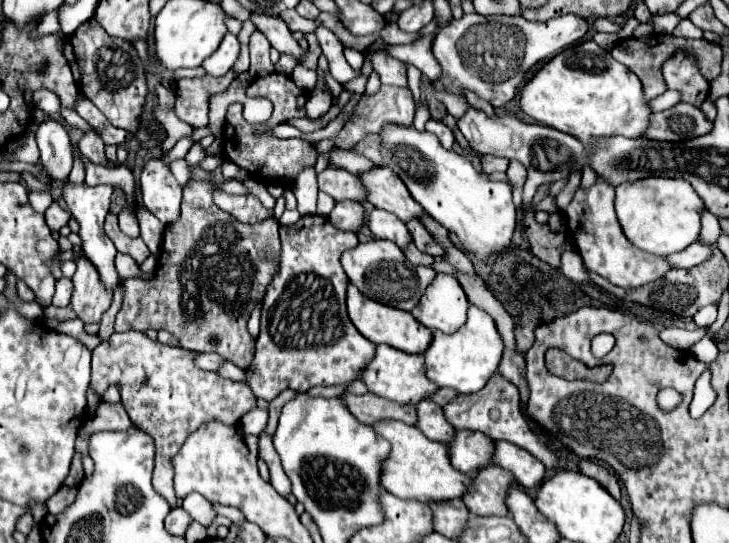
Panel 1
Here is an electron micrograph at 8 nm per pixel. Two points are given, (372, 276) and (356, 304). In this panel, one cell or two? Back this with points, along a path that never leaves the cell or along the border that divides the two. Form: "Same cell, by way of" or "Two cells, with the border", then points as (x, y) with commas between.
Two cells, with the border (350, 283), (354, 284), (363, 296), (375, 300), (375, 302), (380, 302), (391, 308), (410, 311)

